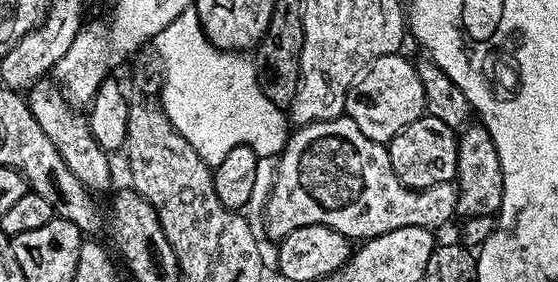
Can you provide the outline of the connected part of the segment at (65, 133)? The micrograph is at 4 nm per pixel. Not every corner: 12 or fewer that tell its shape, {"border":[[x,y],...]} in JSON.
{"border":[[49,78],[28,89],[35,122],[90,192],[109,186],[88,115]]}

